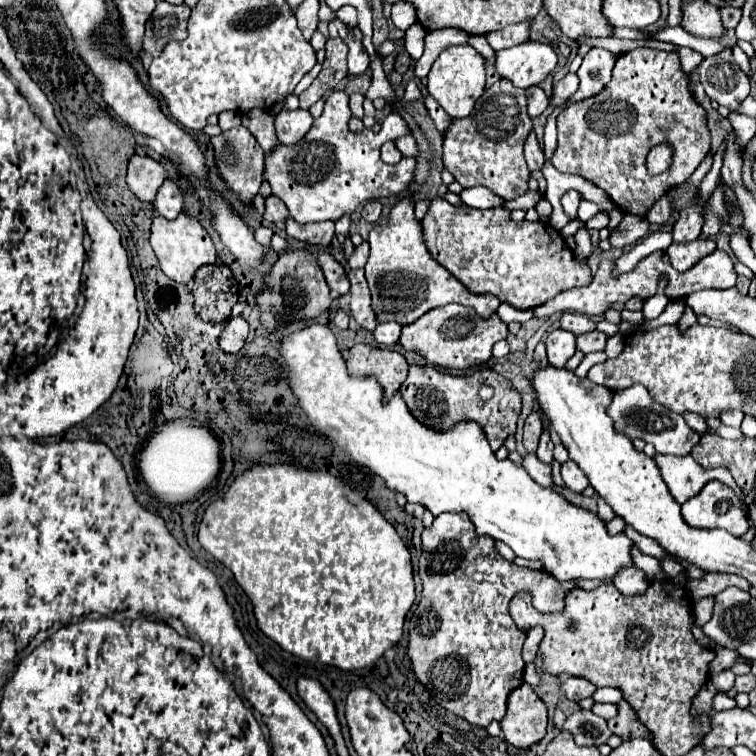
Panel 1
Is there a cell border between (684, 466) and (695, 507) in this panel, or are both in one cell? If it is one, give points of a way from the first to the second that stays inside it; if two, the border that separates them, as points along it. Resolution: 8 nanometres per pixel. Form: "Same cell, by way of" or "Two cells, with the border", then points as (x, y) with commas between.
Two cells, with the border (681, 505), (692, 498), (692, 496), (698, 494), (710, 480), (719, 480), (731, 488)

